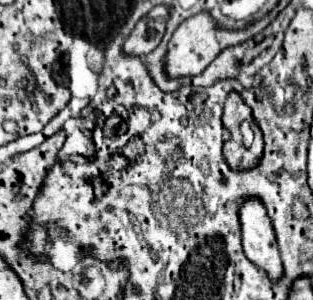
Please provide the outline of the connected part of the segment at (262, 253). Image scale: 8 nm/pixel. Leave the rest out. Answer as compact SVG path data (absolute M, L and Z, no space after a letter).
M257 196L245 198L239 206L239 222L245 256L277 280L283 274L283 266L265 204Z

